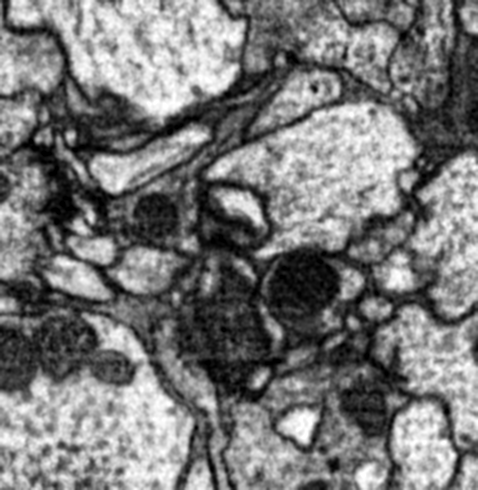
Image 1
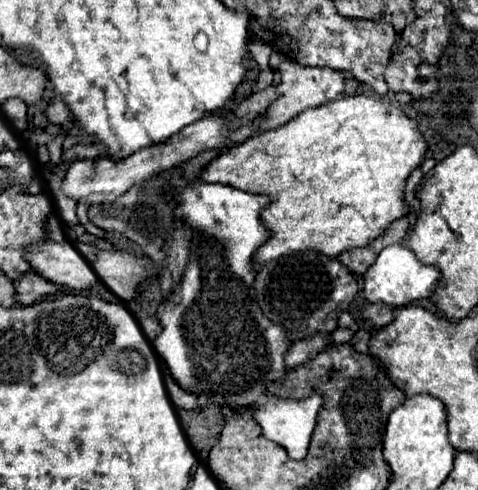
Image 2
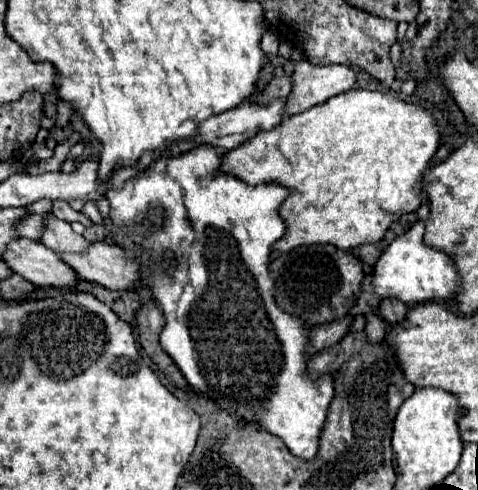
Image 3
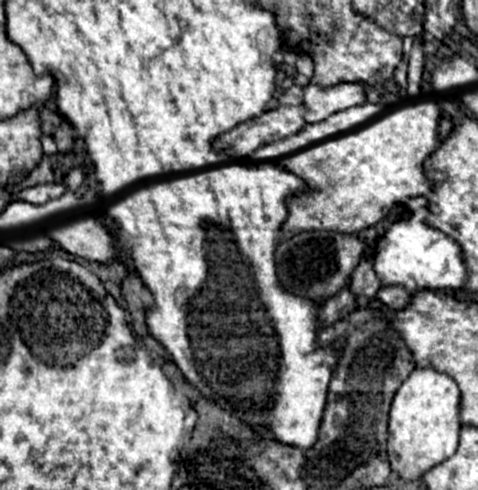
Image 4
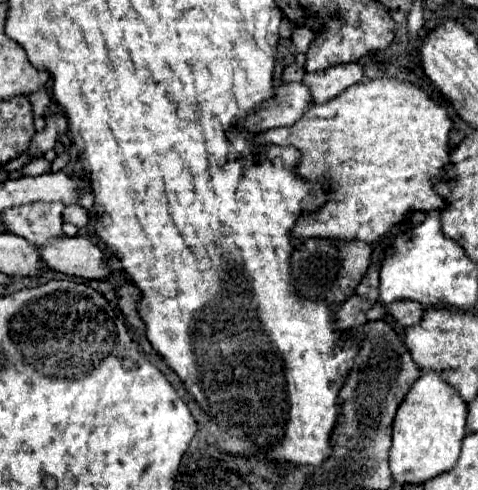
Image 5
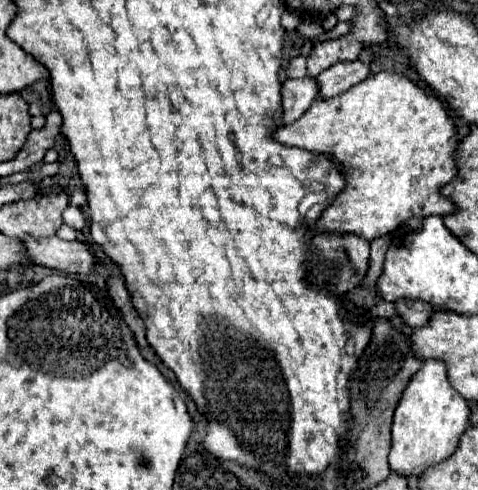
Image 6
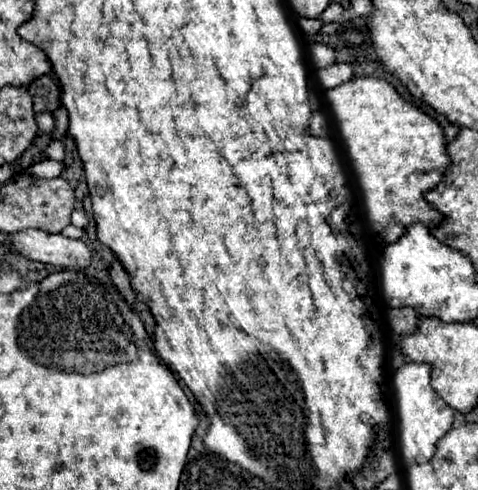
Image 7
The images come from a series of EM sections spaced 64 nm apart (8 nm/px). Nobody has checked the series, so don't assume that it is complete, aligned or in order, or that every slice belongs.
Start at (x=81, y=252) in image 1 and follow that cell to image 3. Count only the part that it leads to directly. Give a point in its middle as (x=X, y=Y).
(x=58, y=235)

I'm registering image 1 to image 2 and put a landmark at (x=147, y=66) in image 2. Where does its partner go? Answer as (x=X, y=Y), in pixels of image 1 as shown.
(x=154, y=62)

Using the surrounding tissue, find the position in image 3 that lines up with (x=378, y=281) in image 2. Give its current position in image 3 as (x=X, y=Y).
(x=385, y=277)

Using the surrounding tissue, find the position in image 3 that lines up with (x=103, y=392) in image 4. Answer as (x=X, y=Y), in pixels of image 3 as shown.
(x=106, y=401)

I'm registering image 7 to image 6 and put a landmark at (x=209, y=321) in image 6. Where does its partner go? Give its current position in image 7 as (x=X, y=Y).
(x=217, y=319)

